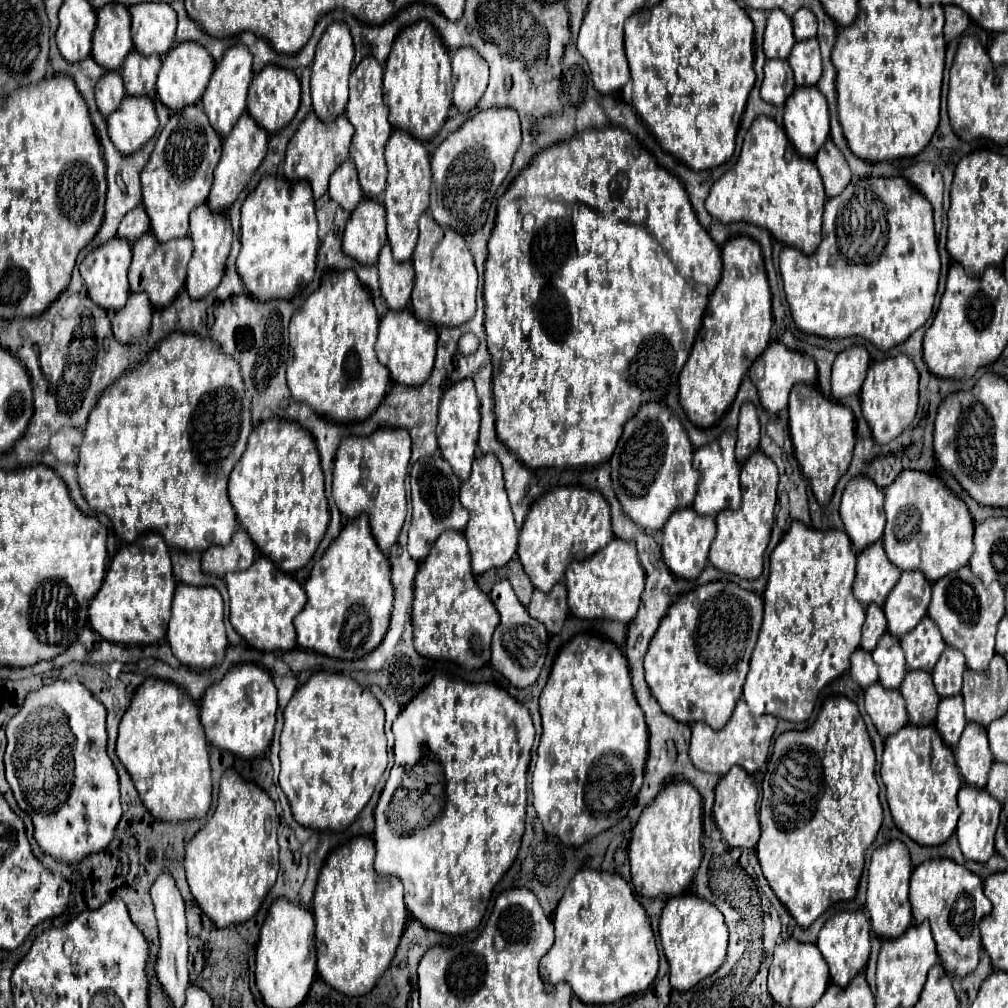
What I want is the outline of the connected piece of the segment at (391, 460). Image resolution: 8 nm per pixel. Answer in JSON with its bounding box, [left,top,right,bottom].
[332,428,410,554]

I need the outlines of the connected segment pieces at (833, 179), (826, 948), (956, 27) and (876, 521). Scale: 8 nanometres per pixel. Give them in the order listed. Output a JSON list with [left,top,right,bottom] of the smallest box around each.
[[814,140,850,196],[816,910,870,988],[944,6,970,42],[840,476,886,552]]

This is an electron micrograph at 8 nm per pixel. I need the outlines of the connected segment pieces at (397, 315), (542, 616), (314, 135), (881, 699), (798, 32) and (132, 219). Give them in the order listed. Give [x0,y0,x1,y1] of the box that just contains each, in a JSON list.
[[376,310,438,386],[528,582,568,634],[284,112,354,198],[866,682,908,738],[792,8,818,40],[118,204,150,242]]

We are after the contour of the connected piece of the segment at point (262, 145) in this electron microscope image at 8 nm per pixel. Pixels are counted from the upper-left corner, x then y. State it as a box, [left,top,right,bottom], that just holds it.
[208,114,268,212]

